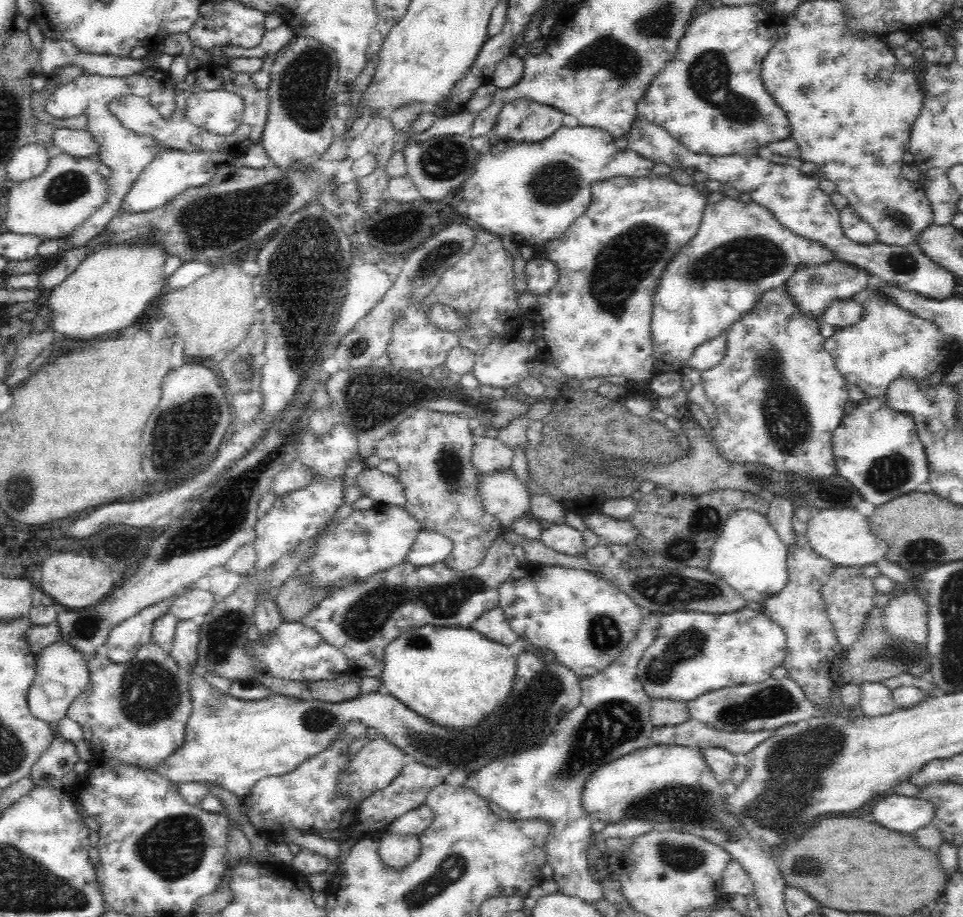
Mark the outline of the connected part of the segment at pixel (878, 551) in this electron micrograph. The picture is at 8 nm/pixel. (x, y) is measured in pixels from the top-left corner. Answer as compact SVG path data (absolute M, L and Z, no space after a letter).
M828 508L823 511L814 513L804 527L803 537L814 551L814 554L825 558L834 567L862 567L866 564L873 564L878 559L883 558L884 552L887 551L887 544L883 540L878 540L869 529L867 517L859 515L855 508Z

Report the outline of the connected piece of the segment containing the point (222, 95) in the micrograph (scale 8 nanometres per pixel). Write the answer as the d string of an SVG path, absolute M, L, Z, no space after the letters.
M200 91L188 99L185 115L195 128L226 136L237 129L244 110L244 98L236 93Z

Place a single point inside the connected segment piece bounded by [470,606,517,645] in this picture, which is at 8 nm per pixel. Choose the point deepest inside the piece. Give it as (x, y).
(492, 624)

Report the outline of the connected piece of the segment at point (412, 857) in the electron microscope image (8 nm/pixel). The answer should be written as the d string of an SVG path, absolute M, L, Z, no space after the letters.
M384 835L377 852L386 869L404 871L420 856L418 836Z

